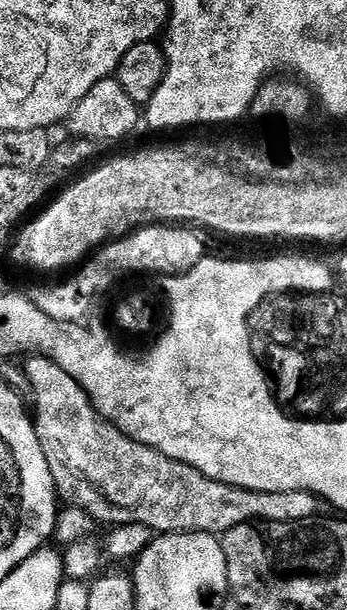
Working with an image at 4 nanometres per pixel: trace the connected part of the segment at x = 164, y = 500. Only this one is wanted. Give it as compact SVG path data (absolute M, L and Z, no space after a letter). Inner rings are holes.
M39 355L29 356L25 361L28 362L24 365L24 373L28 376L28 385L32 388L33 399L36 400L34 424L36 434L38 435L38 443L42 443L42 451L46 455L46 463L50 463L50 475L56 480L56 491L59 500L65 506L86 511L101 526L115 527L124 524L144 524L146 528L156 535L163 535L165 533L211 533L213 535L223 535L226 531L230 531L230 527L238 527L247 521L297 521L298 519L310 519L321 512L320 505L322 506L322 501L315 493L307 493L306 491L274 491L271 493L270 491L250 491L242 487L227 485L202 475L202 471L198 471L178 459L170 459L166 455L162 455L158 450L151 449L134 439L130 439L92 406L92 401L86 395L83 387L70 375L66 375L66 371L62 371L62 367L58 367L58 363L54 363L48 357L41 357Z

